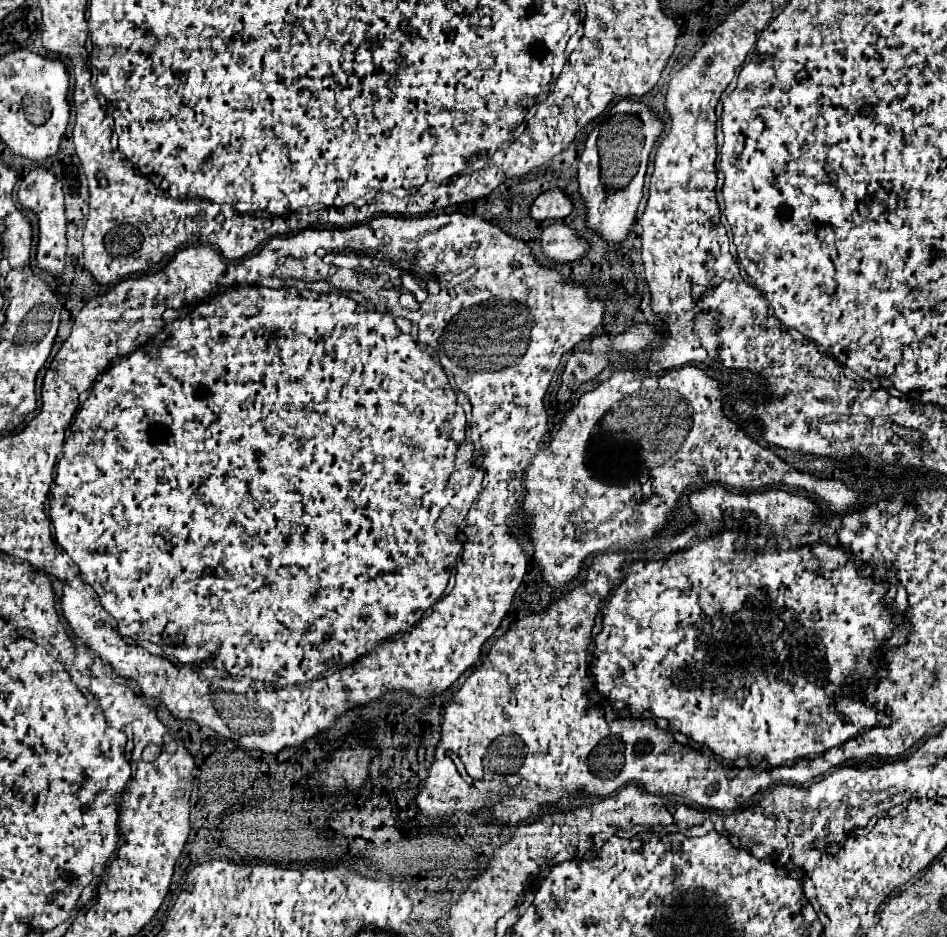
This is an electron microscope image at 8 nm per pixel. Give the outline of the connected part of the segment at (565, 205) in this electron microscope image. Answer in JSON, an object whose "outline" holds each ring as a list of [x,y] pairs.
{"outline":[[[553,187],[535,199],[531,207],[531,217],[537,221],[547,221],[547,219],[555,221],[555,219],[567,217],[571,209],[573,209],[573,203],[569,195],[561,187]]]}

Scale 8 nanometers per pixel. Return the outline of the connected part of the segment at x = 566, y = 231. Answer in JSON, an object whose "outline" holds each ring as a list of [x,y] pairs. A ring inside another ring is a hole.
{"outline":[[[561,223],[545,227],[541,235],[541,247],[551,261],[575,261],[589,251],[589,243],[581,239],[575,229]]]}

